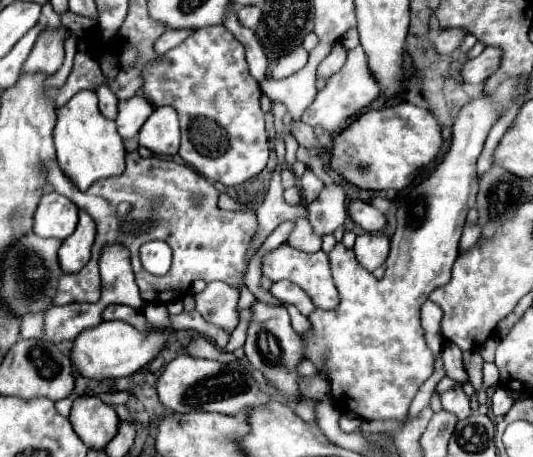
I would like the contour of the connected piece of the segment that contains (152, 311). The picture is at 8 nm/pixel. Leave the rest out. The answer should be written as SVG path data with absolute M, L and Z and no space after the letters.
M152 302L152 304L146 304L144 306L144 316L146 320L158 328L158 330L164 330L164 328L170 328L170 318L168 318L168 310L166 310L166 304L158 304L158 302Z

